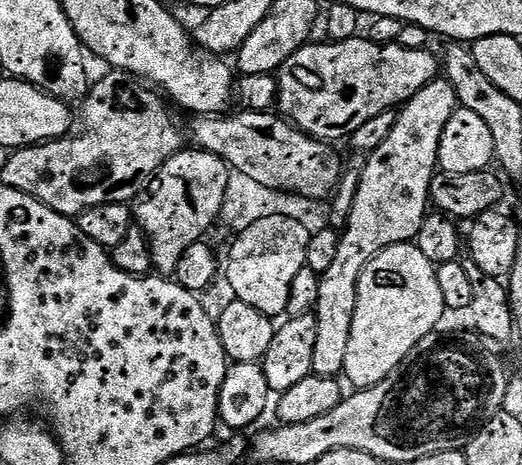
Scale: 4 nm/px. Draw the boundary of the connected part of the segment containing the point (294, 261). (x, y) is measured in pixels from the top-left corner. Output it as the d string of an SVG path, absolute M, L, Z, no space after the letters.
M276 216L260 220L239 232L236 244L226 255L226 275L232 295L246 305L254 305L258 313L269 317L284 315L290 301L290 285L306 265L306 253L313 234L305 226L288 217Z

